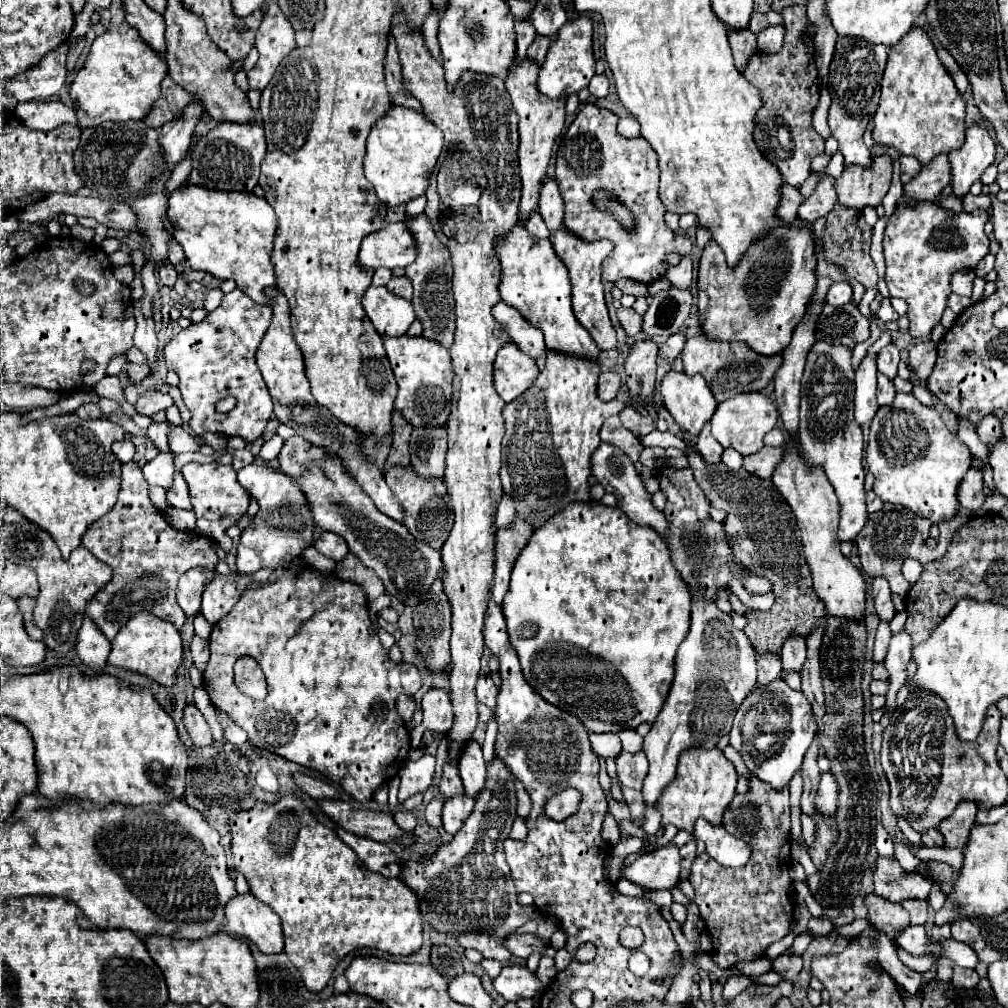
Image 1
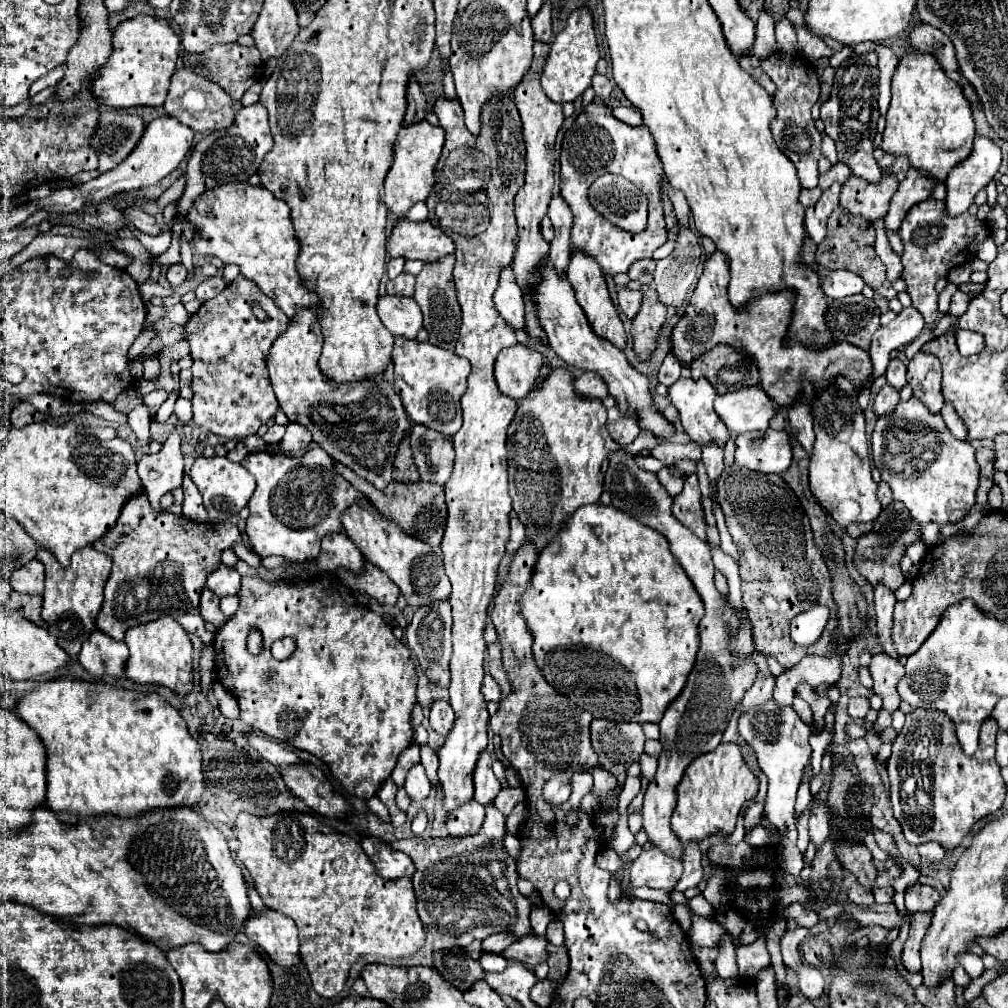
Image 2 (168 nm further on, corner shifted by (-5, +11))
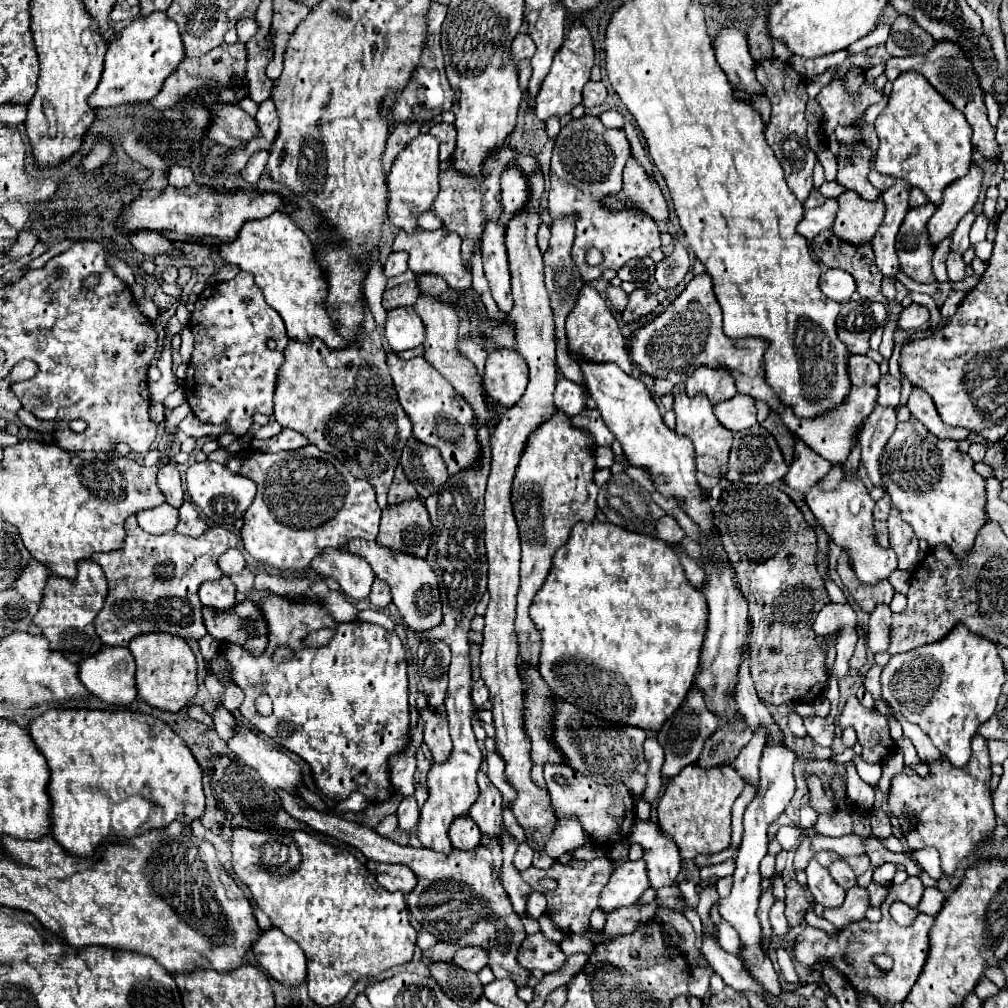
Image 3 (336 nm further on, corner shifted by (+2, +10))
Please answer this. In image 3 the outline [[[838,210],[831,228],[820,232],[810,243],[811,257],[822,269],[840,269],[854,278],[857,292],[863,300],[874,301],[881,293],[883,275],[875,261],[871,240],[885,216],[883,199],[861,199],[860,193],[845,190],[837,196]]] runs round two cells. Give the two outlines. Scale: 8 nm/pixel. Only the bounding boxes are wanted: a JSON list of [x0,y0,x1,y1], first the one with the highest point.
[[831,190,885,246],[810,228,883,301]]

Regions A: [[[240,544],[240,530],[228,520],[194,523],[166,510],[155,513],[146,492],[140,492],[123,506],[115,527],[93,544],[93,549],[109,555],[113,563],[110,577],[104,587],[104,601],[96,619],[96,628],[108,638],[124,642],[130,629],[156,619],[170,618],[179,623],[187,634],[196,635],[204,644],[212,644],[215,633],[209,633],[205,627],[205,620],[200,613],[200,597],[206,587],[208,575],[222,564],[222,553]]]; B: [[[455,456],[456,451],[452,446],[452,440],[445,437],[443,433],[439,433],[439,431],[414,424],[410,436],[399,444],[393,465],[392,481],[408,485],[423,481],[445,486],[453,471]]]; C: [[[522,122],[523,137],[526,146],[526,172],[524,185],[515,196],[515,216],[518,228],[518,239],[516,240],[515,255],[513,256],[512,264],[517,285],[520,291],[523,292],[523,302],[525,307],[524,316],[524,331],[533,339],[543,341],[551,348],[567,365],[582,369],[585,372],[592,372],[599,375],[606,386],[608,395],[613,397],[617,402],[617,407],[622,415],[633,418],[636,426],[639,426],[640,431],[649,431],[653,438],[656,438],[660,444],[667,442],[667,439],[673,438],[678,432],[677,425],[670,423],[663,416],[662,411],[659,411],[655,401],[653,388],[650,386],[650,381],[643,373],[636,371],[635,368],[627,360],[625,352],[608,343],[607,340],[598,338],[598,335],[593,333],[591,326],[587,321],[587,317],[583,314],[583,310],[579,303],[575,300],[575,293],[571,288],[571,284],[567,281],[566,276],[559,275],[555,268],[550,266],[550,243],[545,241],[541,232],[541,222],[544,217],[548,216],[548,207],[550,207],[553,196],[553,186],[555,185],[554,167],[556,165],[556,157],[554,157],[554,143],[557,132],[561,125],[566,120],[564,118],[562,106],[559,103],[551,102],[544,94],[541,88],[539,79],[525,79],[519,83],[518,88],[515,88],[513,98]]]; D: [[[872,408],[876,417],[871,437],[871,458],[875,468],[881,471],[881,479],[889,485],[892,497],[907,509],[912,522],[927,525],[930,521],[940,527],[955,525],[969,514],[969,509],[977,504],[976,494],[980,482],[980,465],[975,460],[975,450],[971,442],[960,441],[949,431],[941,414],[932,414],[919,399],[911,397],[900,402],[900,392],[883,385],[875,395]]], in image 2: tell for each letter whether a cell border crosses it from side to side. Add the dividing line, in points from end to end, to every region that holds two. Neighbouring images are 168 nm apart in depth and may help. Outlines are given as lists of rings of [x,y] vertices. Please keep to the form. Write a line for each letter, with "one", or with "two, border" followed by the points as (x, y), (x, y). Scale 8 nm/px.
A: one
B: two, border (408, 438), (412, 459), (420, 480)
C: two, border (549, 266), (533, 289), (537, 318), (548, 343)
D: two, border (899, 401), (890, 415), (876, 420)

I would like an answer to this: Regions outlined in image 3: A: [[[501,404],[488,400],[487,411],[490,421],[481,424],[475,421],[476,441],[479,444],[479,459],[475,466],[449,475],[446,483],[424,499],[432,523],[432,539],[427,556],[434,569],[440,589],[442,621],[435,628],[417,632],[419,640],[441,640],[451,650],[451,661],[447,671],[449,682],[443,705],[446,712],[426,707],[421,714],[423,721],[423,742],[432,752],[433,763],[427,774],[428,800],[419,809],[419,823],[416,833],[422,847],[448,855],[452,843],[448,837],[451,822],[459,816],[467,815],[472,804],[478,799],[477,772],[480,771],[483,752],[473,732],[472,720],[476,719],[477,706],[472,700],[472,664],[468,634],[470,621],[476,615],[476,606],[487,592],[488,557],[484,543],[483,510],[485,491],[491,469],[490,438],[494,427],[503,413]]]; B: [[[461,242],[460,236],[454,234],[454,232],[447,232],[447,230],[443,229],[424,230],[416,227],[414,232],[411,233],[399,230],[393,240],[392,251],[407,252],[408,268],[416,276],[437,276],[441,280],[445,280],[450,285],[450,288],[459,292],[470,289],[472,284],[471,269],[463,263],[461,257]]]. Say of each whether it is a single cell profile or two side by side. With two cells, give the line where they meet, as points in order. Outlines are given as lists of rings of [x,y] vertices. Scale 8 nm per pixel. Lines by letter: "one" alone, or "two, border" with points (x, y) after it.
A: two, border (445, 713), (452, 747), (450, 754), (442, 762), (434, 762)
B: one

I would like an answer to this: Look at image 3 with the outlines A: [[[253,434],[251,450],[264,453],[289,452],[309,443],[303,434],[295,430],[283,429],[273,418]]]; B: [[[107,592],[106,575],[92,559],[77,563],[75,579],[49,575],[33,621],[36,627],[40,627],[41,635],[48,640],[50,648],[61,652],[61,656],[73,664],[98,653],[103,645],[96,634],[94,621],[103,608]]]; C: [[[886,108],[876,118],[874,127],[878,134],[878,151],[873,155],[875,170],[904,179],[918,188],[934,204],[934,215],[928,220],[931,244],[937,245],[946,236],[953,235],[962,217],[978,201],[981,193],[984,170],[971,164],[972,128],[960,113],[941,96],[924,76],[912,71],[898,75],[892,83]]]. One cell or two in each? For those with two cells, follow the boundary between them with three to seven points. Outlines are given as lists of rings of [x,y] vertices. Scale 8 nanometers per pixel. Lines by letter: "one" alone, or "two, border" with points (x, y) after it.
A: two, border (282, 428), (278, 433), (270, 437), (254, 439)
B: one
C: two, border (971, 164), (963, 175), (954, 179), (942, 191), (941, 199), (936, 206)

